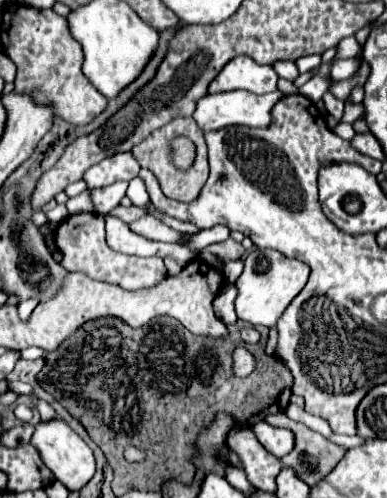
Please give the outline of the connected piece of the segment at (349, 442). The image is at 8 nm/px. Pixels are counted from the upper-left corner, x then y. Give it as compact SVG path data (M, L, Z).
M332 434L330 440L332 440L334 444L344 446L346 450L350 450L350 448L354 448L354 446L360 446L360 444L364 442L360 436L338 436L338 434Z

